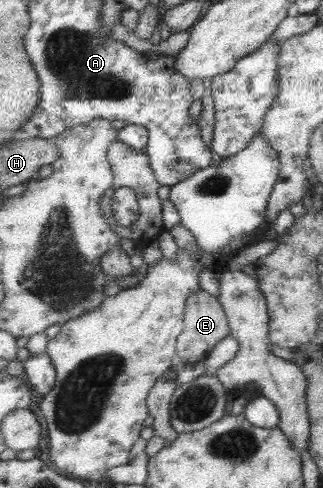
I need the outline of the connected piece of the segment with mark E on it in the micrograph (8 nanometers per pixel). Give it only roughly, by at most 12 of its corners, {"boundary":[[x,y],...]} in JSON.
{"boundary":[[219,298],[188,300],[177,359],[208,360],[231,334]]}

